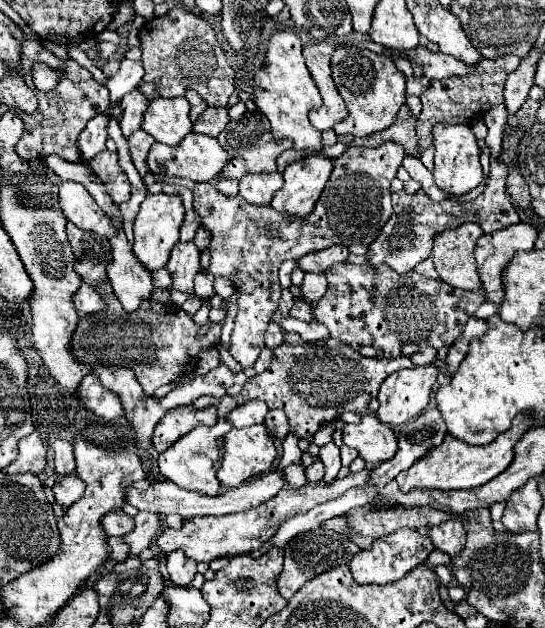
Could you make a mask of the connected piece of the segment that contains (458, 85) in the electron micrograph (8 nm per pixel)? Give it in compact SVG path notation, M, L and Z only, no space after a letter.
M499 57L497 59L483 59L479 63L479 67L475 69L475 73L467 75L467 77L451 77L451 79L443 79L443 81L433 81L431 89L427 89L421 95L421 103L423 103L423 111L417 119L417 139L419 139L419 147L427 149L431 147L431 129L437 123L469 123L475 117L481 117L485 111L489 111L491 107L503 103L503 85L509 73L513 73L519 65L519 57Z

